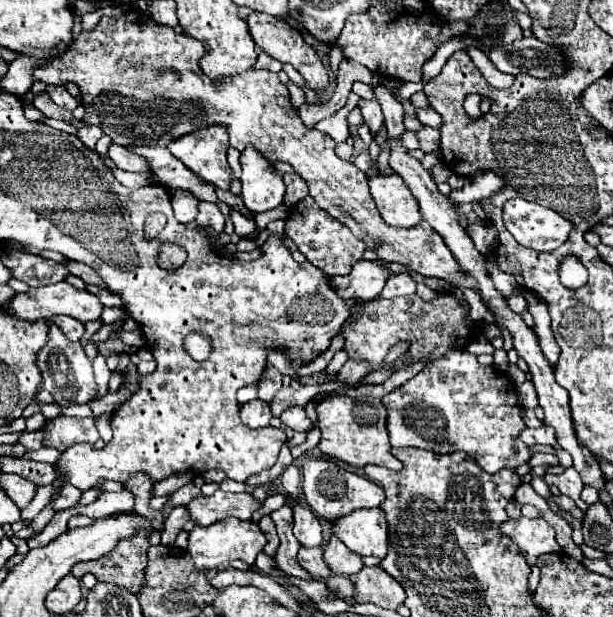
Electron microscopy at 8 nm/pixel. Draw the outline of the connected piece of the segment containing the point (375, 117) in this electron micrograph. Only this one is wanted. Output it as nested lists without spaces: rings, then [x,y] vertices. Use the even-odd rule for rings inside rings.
[[[360,98],[360,100],[358,100],[358,108],[360,108],[360,114],[362,114],[364,122],[370,126],[370,130],[372,130],[372,132],[378,132],[378,130],[382,128],[382,124],[384,124],[382,110],[380,110],[378,102]]]

